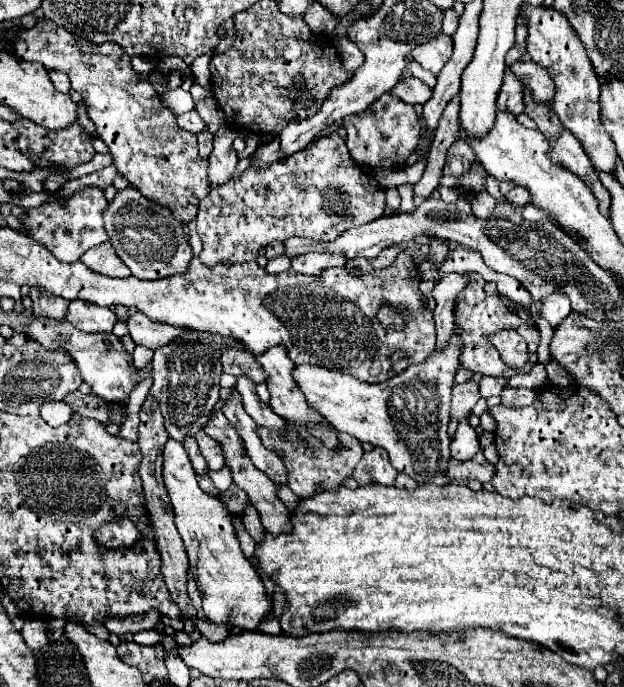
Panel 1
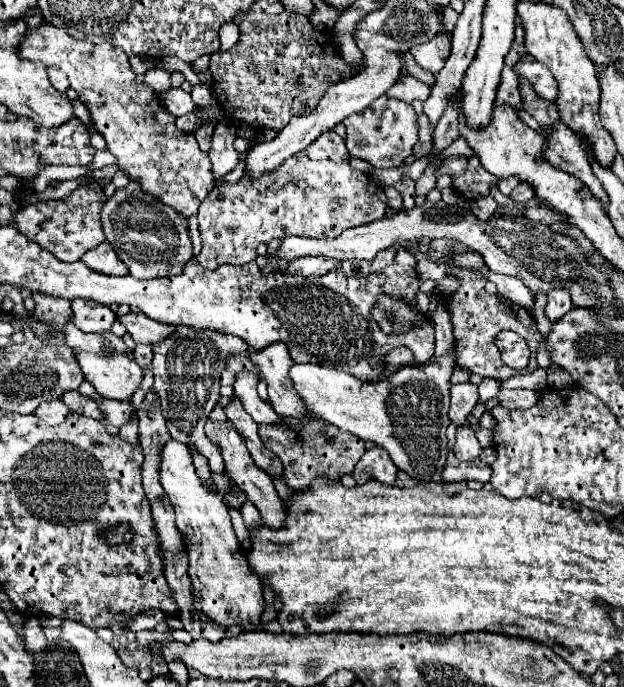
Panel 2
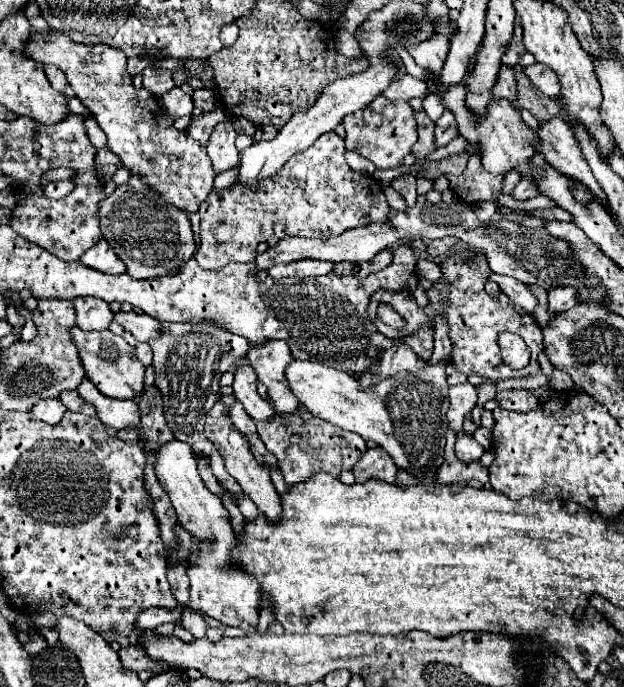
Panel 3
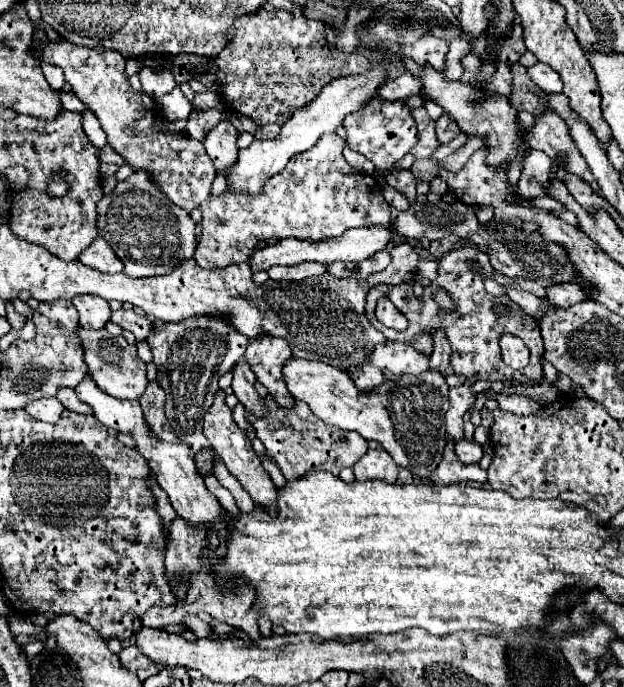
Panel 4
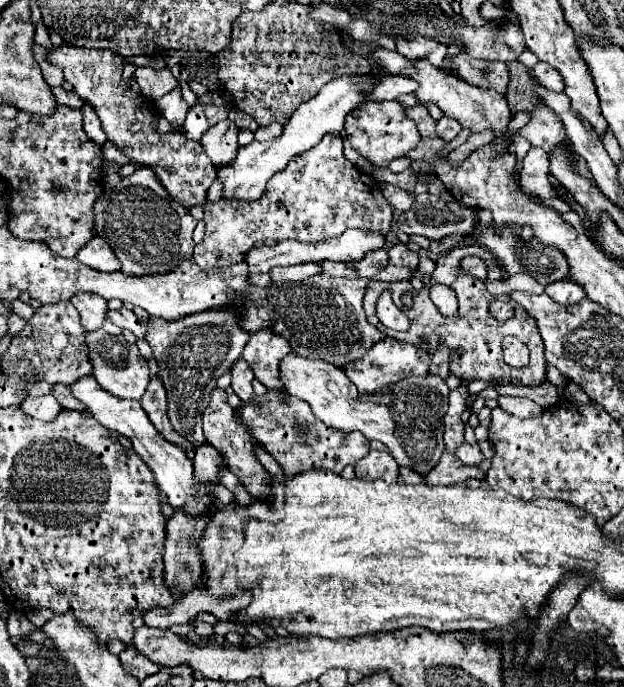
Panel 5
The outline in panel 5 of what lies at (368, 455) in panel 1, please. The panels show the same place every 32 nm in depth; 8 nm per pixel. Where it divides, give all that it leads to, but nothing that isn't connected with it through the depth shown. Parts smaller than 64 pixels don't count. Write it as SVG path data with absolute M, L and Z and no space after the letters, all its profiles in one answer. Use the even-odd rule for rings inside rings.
M370 450L368 456L364 456L356 464L356 476L364 480L384 480L388 484L396 482L398 478L398 464L388 452Z

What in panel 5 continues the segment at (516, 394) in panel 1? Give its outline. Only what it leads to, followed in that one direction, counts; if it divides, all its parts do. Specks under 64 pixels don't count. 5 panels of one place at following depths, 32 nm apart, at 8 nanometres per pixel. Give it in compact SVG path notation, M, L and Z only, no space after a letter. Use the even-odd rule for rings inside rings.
M500 396L498 404L502 410L506 410L512 416L518 418L536 418L544 412L542 406L538 406L536 402L528 400L528 398L518 398L518 396Z

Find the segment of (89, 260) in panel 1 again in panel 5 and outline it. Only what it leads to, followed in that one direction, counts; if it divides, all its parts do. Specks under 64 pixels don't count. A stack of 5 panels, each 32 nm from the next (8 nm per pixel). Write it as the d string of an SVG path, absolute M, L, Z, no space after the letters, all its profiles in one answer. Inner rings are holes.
M92 236L90 242L84 244L78 250L76 258L82 264L86 264L86 266L90 266L94 270L100 270L100 272L116 272L116 270L120 270L120 262L116 260L112 248L108 248L108 244L100 236Z

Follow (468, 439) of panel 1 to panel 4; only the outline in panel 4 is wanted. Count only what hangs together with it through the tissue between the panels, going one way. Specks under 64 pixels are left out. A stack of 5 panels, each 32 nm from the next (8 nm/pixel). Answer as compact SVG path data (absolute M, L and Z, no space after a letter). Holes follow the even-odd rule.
M462 440L460 444L456 444L456 456L464 464L478 464L482 458L482 446L478 442Z

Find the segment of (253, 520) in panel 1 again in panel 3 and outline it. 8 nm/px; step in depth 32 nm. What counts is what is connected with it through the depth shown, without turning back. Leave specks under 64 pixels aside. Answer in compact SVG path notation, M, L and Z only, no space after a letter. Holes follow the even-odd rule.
M184 322L184 324L162 324L164 332L158 338L152 338L148 344L154 352L154 368L156 368L156 386L164 396L164 416L168 426L172 428L176 440L188 442L194 454L206 454L210 458L212 474L224 484L224 488L238 498L238 508L242 516L256 516L256 504L244 494L240 484L230 478L226 472L222 456L214 450L214 446L202 434L204 416L210 412L216 396L220 394L218 380L224 372L232 368L236 360L242 360L248 350L248 340L244 336L236 336L222 326L216 324L198 324L198 322Z

